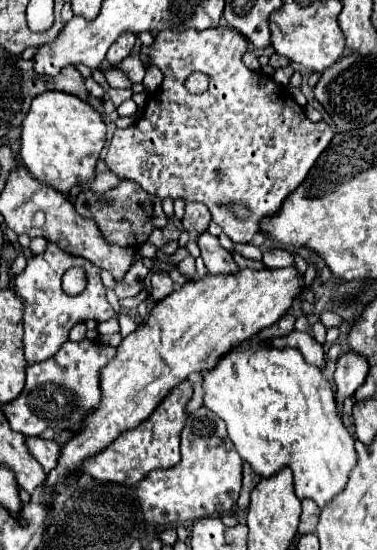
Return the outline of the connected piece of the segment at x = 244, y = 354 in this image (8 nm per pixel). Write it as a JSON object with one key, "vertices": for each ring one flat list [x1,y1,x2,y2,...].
{"vertices":[[258,337,250,339,222,355,216,367,204,373,202,387,204,405,224,419,236,451,258,475,270,477,282,467,290,467,294,473,294,489,298,499,314,499,320,509,324,509,346,487,348,475,358,463,354,437,348,435,348,429,336,415,330,381,318,367,306,363,300,351,290,347,276,349]]}

